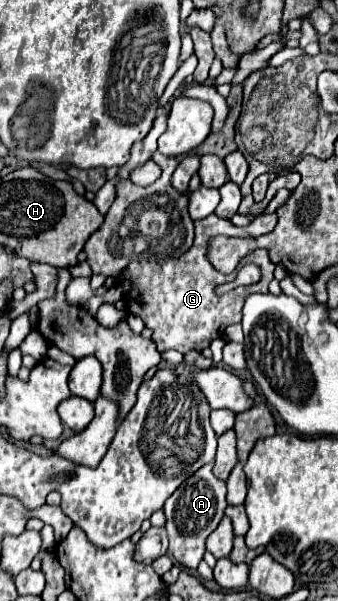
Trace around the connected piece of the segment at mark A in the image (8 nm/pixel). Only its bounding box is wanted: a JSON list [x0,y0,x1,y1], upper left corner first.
[165,463,227,571]

